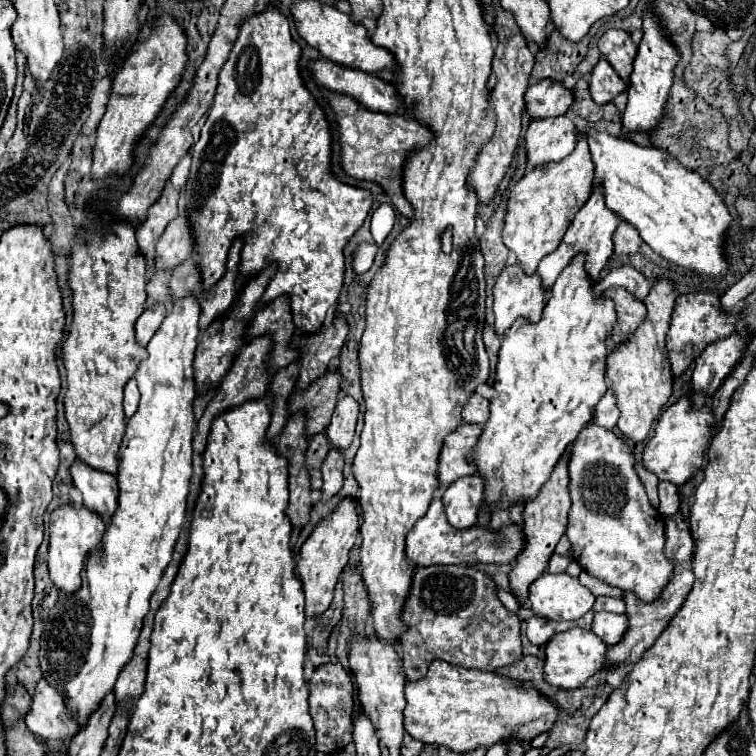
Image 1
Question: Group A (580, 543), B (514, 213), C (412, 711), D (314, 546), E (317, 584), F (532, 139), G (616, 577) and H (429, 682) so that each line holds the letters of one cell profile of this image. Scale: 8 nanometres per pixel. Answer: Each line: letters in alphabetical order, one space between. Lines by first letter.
A G
B
C H
D E
F

